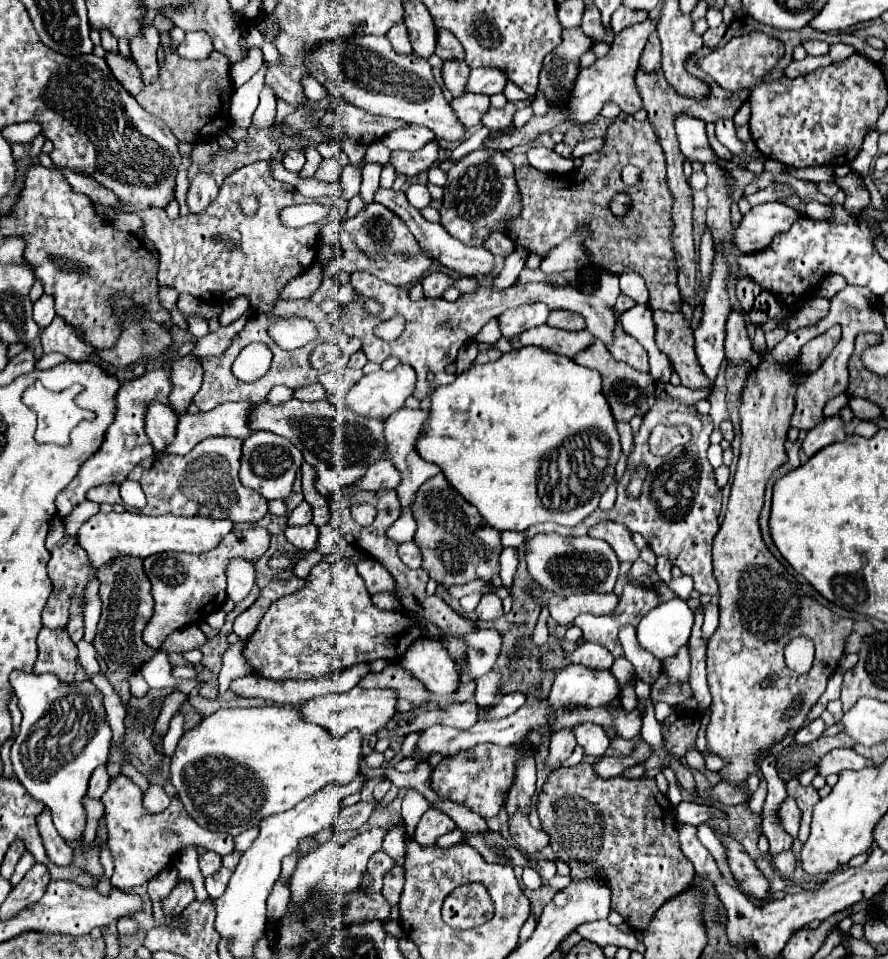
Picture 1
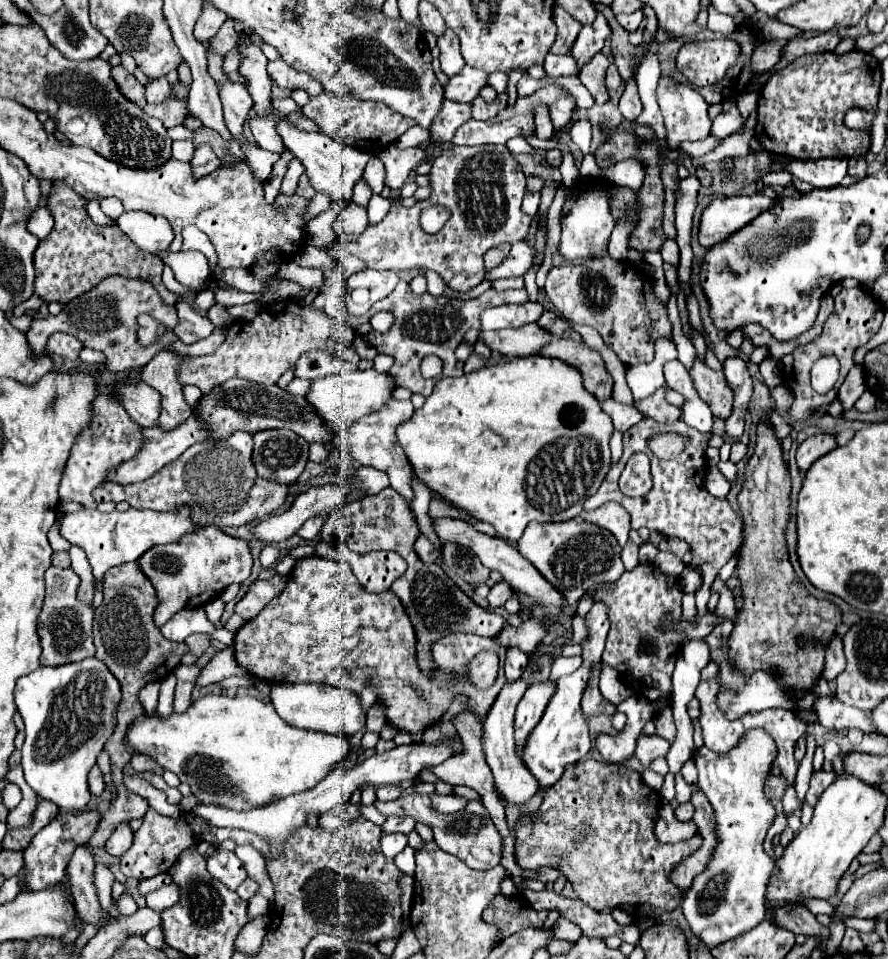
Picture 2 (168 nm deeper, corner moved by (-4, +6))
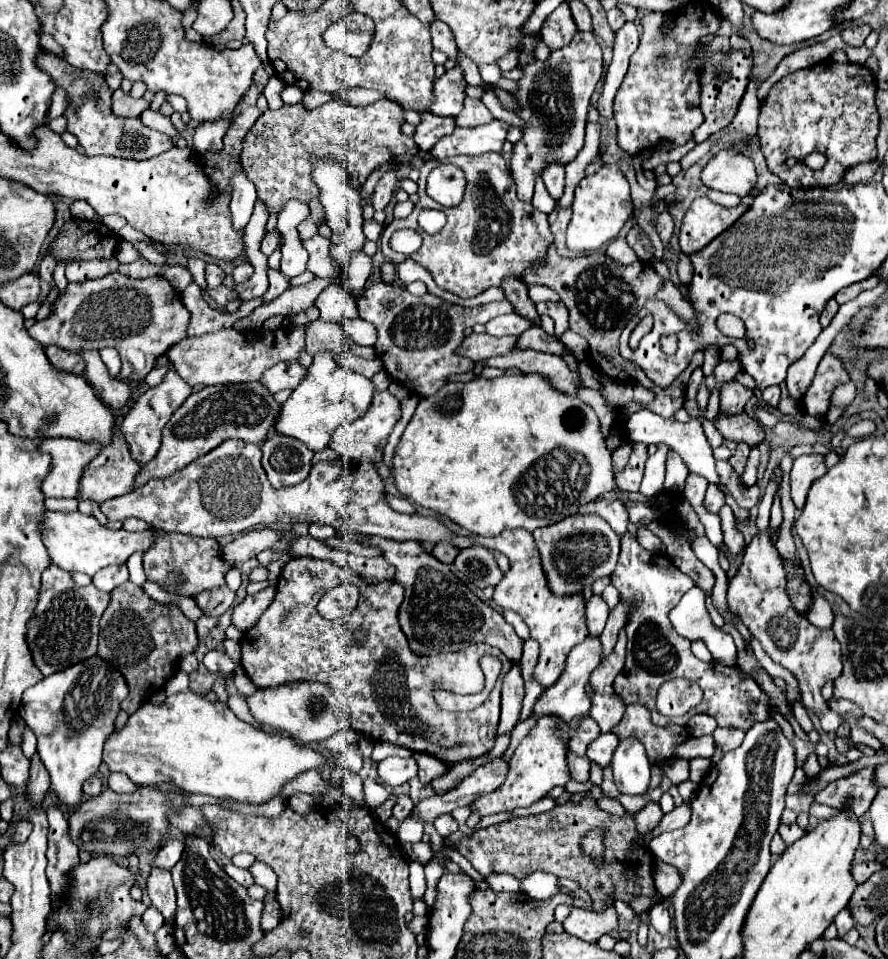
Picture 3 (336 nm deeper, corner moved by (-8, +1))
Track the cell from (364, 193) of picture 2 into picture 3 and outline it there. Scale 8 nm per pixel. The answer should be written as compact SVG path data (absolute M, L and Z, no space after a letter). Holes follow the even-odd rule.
M367 220L367 222L363 224L363 232L365 232L367 240L371 240L371 242L377 242L377 240L379 240L381 230L383 230L383 226L377 224L375 220Z

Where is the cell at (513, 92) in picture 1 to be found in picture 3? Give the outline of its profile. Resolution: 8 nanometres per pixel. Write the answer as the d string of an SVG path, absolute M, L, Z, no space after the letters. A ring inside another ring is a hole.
M479 66L479 72L485 82L497 82L501 78L499 66Z

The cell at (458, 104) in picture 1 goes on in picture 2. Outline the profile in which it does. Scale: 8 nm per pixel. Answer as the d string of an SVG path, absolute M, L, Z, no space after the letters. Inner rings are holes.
M445 101L431 125L431 141L451 141L455 131L471 119L471 103Z

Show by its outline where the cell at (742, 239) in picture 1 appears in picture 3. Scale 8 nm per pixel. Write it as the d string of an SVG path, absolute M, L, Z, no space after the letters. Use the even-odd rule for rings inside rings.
M695 198L683 216L679 228L679 246L683 254L693 254L705 248L715 236L727 230L743 212L745 204L723 208L707 198Z

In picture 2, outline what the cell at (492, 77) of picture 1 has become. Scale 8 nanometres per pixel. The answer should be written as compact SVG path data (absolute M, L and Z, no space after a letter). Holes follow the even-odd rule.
M465 65L461 73L449 79L445 85L445 99L451 101L465 101L471 103L483 85L487 85L489 73L483 73L481 69L471 69L471 65Z

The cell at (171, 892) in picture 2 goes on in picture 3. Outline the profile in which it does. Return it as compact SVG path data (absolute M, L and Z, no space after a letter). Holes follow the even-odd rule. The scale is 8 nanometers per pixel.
M149 906L149 908L145 910L145 914L141 916L141 920L143 920L145 928L147 928L151 934L155 934L155 932L163 926L163 914L161 914L157 908L153 908L153 906Z

